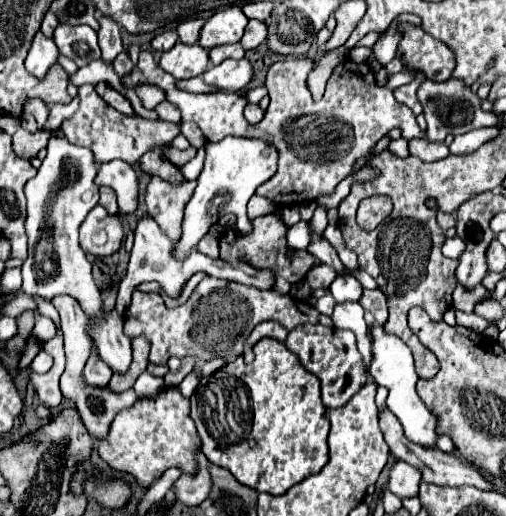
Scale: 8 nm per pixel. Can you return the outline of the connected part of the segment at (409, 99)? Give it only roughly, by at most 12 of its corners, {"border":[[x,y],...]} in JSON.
{"border":[[414,73],[410,85],[394,91],[398,103],[410,107],[414,115],[422,113],[422,105],[416,99],[416,89],[426,77]]}

